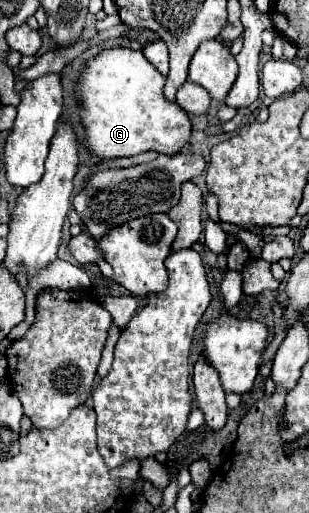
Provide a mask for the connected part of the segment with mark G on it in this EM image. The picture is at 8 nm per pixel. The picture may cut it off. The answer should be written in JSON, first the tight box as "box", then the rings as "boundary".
{"box":[75,46,191,158],"boundary":[[[113,46],[89,58],[75,88],[89,152],[97,158],[135,156],[147,150],[177,154],[189,142],[191,124],[175,102],[165,100],[163,84],[165,76],[151,66],[141,50]]]}

